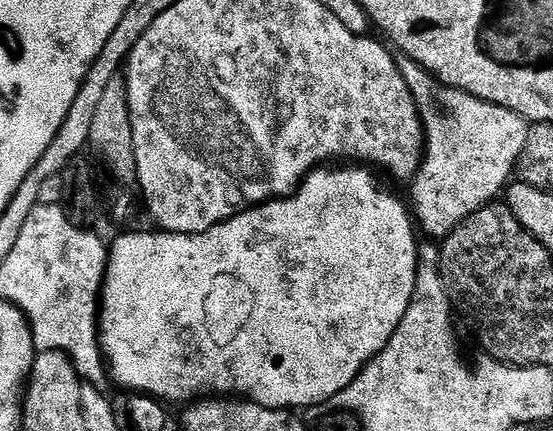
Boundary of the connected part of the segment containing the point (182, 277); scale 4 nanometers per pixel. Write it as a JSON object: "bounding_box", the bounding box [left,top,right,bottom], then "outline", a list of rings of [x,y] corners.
{"bounding_box":[100,165,420,411],"outline":[[[330,165],[325,169],[311,171],[302,180],[302,186],[293,195],[288,195],[285,199],[271,199],[268,203],[251,205],[238,215],[233,215],[230,219],[225,219],[220,225],[216,225],[199,235],[173,235],[171,231],[153,229],[154,231],[134,231],[131,235],[120,236],[115,241],[114,247],[112,243],[108,251],[106,281],[102,284],[102,297],[100,300],[100,342],[102,345],[102,354],[106,360],[106,365],[113,382],[117,386],[119,383],[122,386],[119,388],[125,389],[130,393],[145,393],[147,395],[155,395],[158,399],[169,399],[171,401],[179,401],[178,399],[190,399],[186,401],[194,401],[205,395],[210,397],[241,397],[249,402],[259,403],[277,411],[298,409],[294,407],[314,407],[317,403],[322,403],[322,405],[329,404],[330,399],[336,397],[344,389],[348,389],[348,385],[352,385],[352,381],[356,381],[356,377],[364,370],[366,364],[373,361],[386,348],[388,341],[392,341],[392,337],[396,333],[400,321],[404,321],[404,313],[408,313],[408,305],[414,299],[416,277],[418,276],[418,248],[420,246],[420,239],[414,236],[414,231],[416,233],[416,223],[412,218],[411,208],[405,202],[402,204],[388,188],[382,187],[382,183],[377,177],[379,178],[366,165]]]}

